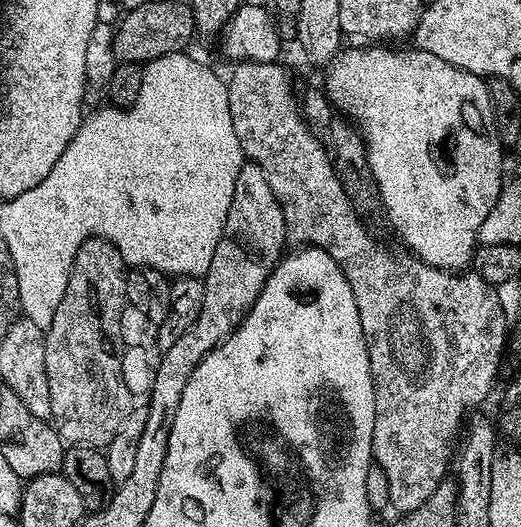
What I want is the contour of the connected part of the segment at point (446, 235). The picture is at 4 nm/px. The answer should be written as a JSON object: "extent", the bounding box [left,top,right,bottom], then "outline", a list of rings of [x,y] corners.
{"extent":[324,47,504,271],"outline":[[[370,47],[374,49],[347,49],[341,52],[329,62],[326,73],[326,87],[324,93],[337,108],[354,116],[356,124],[362,128],[361,140],[364,142],[365,164],[370,165],[370,173],[378,184],[378,193],[386,204],[386,213],[394,224],[396,232],[402,236],[402,241],[407,245],[407,250],[412,251],[413,256],[426,265],[435,265],[437,269],[462,271],[471,264],[476,242],[478,241],[478,228],[480,223],[492,211],[496,199],[500,195],[502,186],[502,159],[504,148],[497,135],[497,123],[495,121],[495,106],[492,98],[486,90],[486,82],[475,73],[464,71],[452,63],[444,63],[437,55],[428,55],[428,51],[407,47],[407,49],[386,49],[390,47]]]}

